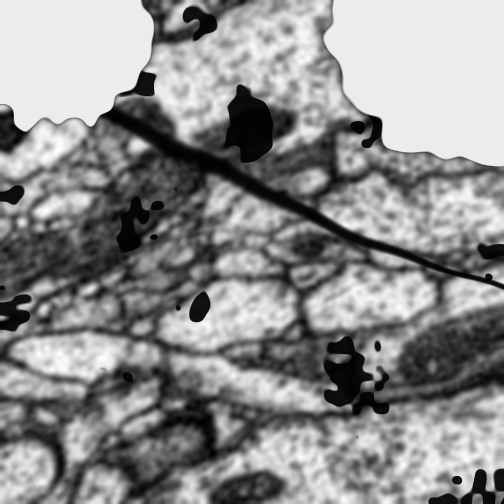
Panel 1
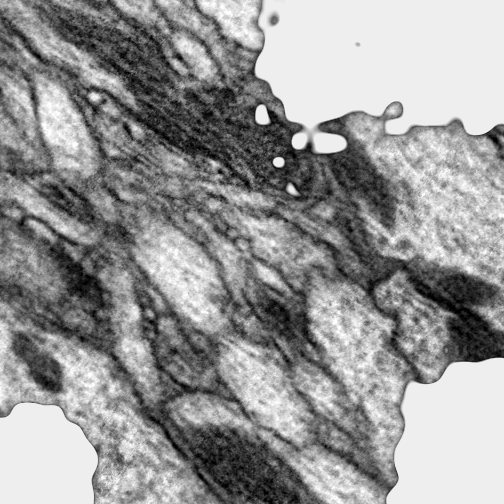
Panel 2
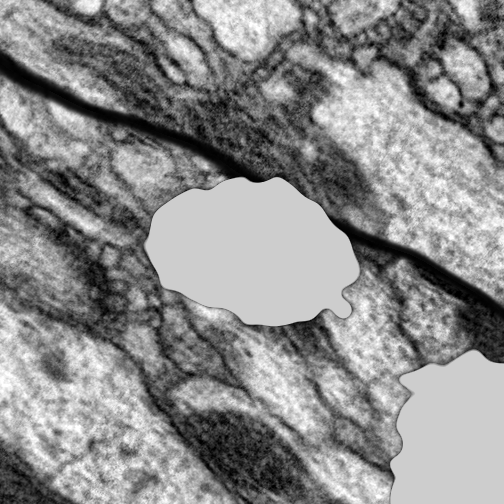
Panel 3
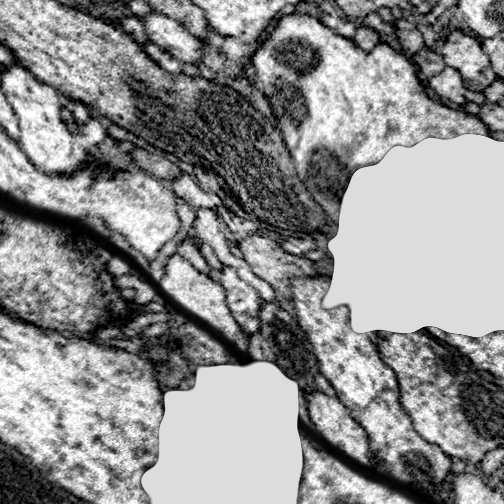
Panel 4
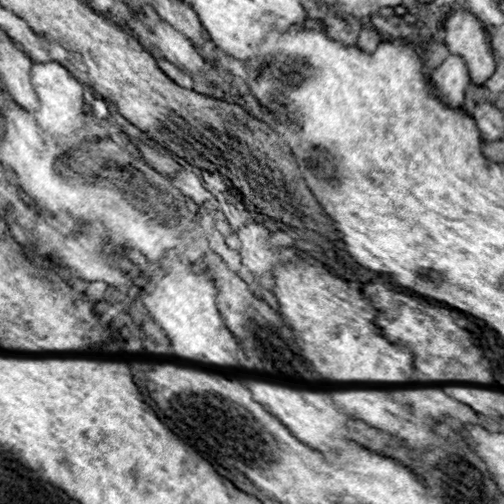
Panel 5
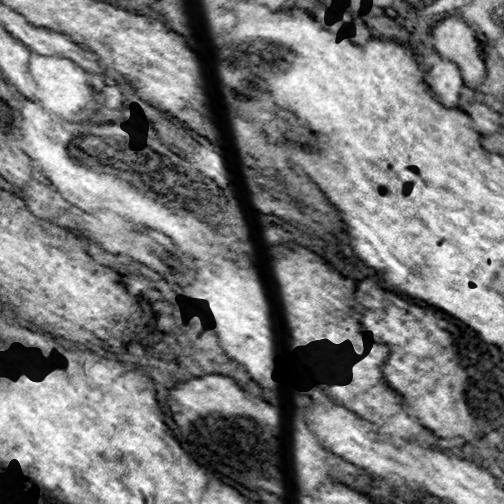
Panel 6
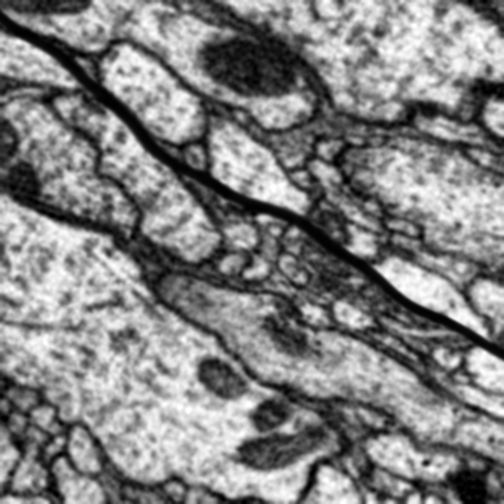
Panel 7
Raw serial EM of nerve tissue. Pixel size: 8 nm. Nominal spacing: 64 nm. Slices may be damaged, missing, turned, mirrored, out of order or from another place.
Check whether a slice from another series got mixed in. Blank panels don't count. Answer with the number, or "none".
none

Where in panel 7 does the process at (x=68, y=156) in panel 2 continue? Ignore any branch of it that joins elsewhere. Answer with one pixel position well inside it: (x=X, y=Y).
(x=490, y=368)

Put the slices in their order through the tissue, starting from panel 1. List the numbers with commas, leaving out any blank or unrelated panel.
1, 2, 3, 4, 5, 6, 7

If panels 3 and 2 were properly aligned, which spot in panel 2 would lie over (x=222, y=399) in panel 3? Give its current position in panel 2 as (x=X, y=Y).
(x=216, y=412)

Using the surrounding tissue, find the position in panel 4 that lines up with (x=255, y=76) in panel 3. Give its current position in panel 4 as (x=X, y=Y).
(x=255, y=59)

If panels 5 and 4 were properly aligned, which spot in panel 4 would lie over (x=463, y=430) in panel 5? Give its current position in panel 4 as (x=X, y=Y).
(x=429, y=469)

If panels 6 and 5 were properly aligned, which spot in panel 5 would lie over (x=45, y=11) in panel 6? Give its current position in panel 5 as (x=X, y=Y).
(x=45, y=16)

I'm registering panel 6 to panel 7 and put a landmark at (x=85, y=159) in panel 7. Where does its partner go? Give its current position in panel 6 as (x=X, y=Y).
(x=397, y=363)

